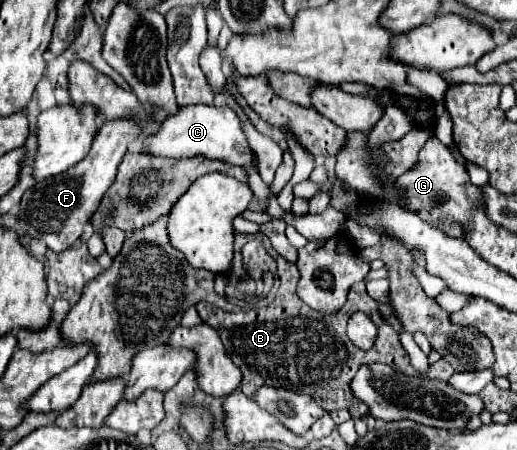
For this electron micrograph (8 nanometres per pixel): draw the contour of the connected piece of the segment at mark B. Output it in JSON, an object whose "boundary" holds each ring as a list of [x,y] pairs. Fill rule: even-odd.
{"boundary":[[[266,239],[266,247],[268,251],[274,255],[276,263],[278,263],[278,269],[280,269],[280,289],[276,293],[276,299],[266,305],[266,307],[260,307],[260,309],[252,309],[248,313],[232,313],[232,311],[222,311],[218,307],[214,307],[212,303],[206,303],[206,301],[200,301],[196,305],[196,311],[200,315],[200,319],[210,325],[212,329],[216,329],[222,337],[222,343],[226,347],[226,351],[230,353],[232,361],[240,367],[242,371],[242,383],[240,383],[240,391],[246,395],[246,397],[252,397],[254,391],[262,385],[274,385],[274,387],[286,387],[286,389],[292,389],[296,393],[304,393],[304,395],[310,395],[314,397],[314,401],[318,401],[326,411],[336,411],[336,409],[342,409],[346,407],[350,411],[350,415],[356,419],[356,417],[366,417],[368,415],[368,409],[362,401],[358,401],[352,393],[350,393],[350,379],[354,377],[354,373],[370,363],[370,361],[382,361],[386,365],[390,365],[392,369],[396,371],[404,371],[404,373],[412,373],[414,367],[410,365],[410,357],[408,353],[404,351],[404,347],[400,345],[398,341],[398,335],[394,329],[390,329],[390,325],[384,321],[384,317],[378,313],[378,303],[366,293],[366,287],[364,287],[364,281],[360,283],[354,283],[350,287],[350,293],[348,293],[348,301],[346,305],[338,311],[338,315],[334,317],[326,317],[314,309],[310,309],[304,301],[300,301],[300,297],[296,295],[296,283],[298,283],[298,269],[294,263],[288,263],[284,257],[280,257],[268,243]],[[348,311],[366,311],[374,323],[378,325],[380,333],[378,333],[378,339],[374,343],[372,349],[368,351],[362,351],[358,349],[346,335],[346,321],[348,321]]]}

